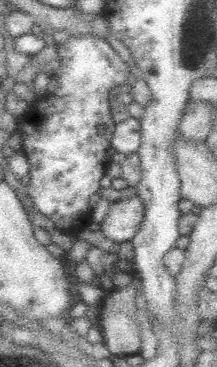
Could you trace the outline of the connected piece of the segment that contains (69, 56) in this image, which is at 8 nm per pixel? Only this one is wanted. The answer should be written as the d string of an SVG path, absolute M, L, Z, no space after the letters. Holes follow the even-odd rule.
M82 34L82 36L68 35L64 44L51 48L58 59L60 68L54 72L58 86L53 93L44 93L36 102L30 104L24 116L18 118L21 131L24 155L28 158L30 184L24 185L25 194L32 200L33 208L48 217L52 222L64 230L87 228L91 223L92 207L90 196L98 194L100 179L108 166L107 152L111 150L111 140L115 132L114 122L110 112L110 98L113 91L127 88L131 82L130 65L104 38L97 35ZM98 126L104 130L98 132Z

